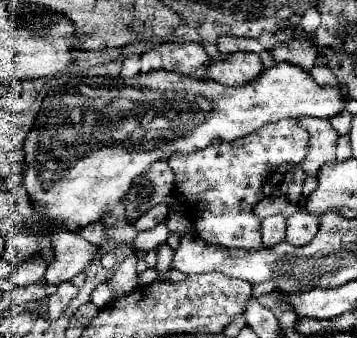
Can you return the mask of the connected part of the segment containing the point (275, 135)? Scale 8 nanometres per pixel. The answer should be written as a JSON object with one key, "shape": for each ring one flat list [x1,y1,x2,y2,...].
{"shape":[[282,120,232,140,216,141,194,154,172,154,168,166,174,172,174,188,192,210,194,232,212,246,260,250,262,222,250,222,254,206,264,198,264,184,284,164,300,164,308,156,308,132,294,120]]}

